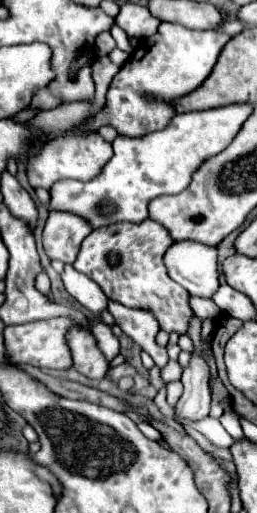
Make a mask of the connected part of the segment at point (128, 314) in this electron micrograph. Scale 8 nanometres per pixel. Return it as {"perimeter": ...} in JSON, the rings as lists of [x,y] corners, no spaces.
{"perimeter":[[[108,301],[108,311],[114,315],[116,325],[126,335],[132,337],[154,359],[158,367],[164,367],[168,363],[166,349],[156,343],[156,333],[160,331],[160,323],[151,312],[122,307],[120,303],[114,301]]]}

